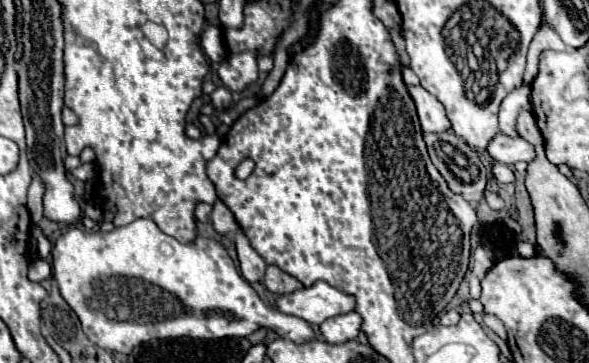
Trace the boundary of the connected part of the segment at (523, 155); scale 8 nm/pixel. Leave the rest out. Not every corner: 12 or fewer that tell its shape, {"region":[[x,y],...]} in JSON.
{"region":[[496,135],[488,145],[492,159],[506,165],[536,157],[522,137]]}

